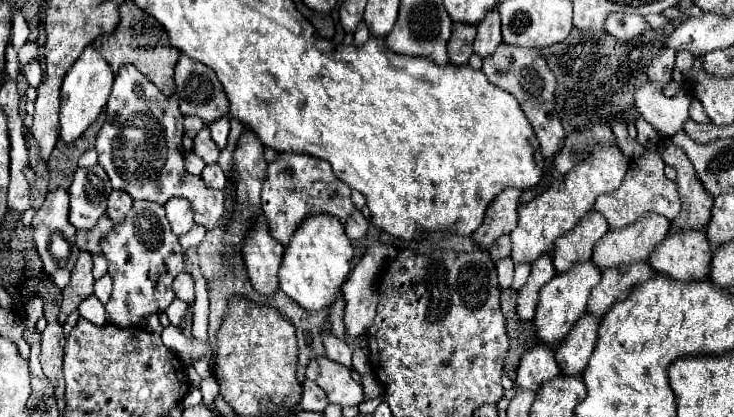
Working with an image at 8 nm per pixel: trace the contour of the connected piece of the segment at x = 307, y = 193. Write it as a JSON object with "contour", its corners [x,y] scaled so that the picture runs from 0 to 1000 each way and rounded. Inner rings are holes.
{"contour":[[[380,367],[377,381],[366,391],[364,424],[358,434],[356,501],[366,530],[369,564],[388,588],[399,564],[402,544],[407,540],[407,530],[413,530],[426,511],[440,506],[465,525],[465,535],[470,535],[470,525],[484,501],[475,468],[478,468],[478,453],[473,448],[473,439],[459,429],[459,420],[454,415],[446,386],[416,367]]]}

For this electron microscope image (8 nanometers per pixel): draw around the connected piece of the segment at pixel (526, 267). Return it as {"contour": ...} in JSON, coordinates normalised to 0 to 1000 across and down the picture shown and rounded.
{"contour":[[[704,631],[704,635],[702,635],[702,669],[699,669],[699,688],[702,688],[704,698],[713,688],[713,679],[715,679],[718,664],[721,664],[721,655],[723,655],[723,635],[721,635],[721,631]]]}

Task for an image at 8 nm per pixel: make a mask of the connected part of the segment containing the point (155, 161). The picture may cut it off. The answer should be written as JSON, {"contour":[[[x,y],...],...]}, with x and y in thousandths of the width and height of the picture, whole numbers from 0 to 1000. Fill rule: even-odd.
{"contour":[[[168,156],[157,185],[146,242],[146,285],[132,324],[135,396],[146,410],[157,453],[173,458],[181,477],[225,492],[233,472],[252,472],[266,506],[266,535],[287,549],[307,506],[307,458],[287,458],[274,424],[255,415],[249,396],[249,276],[241,233],[225,233],[184,156]]]}

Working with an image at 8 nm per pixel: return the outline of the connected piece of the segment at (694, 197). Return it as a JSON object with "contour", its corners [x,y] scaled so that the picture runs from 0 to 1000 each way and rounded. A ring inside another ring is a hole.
{"contour":[[[906,338],[898,348],[898,362],[903,372],[903,386],[909,396],[917,396],[922,405],[922,444],[925,444],[925,472],[928,472],[928,511],[917,530],[917,549],[936,549],[936,544],[960,544],[969,520],[971,472],[966,458],[960,458],[958,439],[952,434],[944,391],[931,367],[931,357],[911,348],[914,338]]]}

